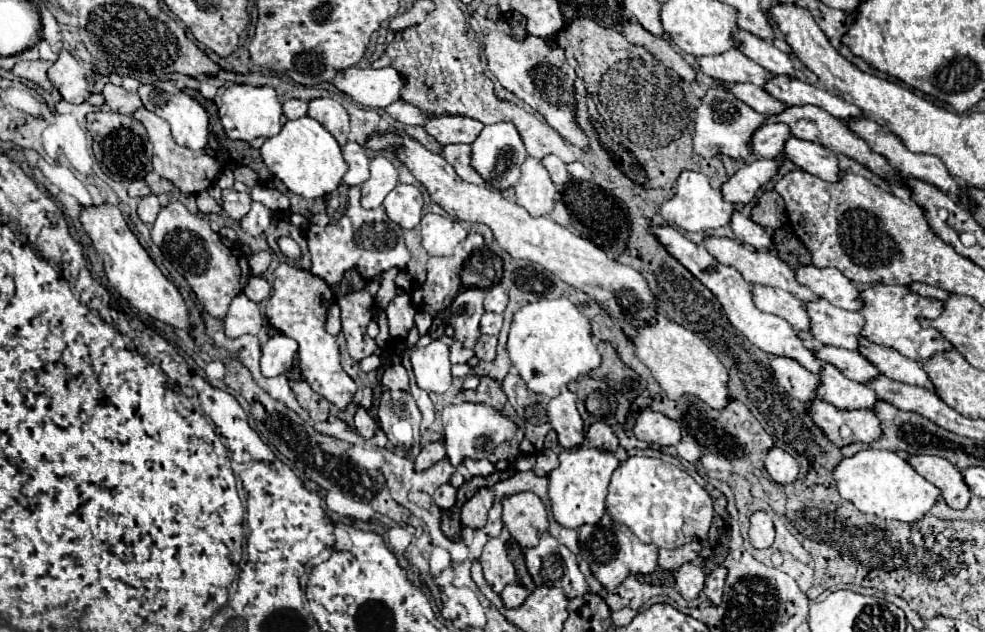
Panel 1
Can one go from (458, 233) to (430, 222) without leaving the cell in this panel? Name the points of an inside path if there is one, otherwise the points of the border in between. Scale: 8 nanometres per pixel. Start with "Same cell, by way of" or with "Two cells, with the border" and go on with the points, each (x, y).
Same cell, by way of (442, 235)

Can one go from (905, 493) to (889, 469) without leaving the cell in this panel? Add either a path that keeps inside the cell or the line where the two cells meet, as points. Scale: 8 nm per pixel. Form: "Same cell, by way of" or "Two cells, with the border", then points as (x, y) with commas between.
Same cell, by way of (902, 480)

